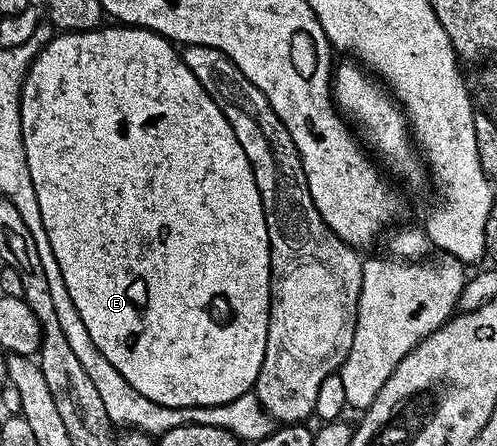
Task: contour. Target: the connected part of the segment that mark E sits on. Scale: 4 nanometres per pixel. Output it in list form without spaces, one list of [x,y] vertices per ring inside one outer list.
[[[102,26],[94,32],[66,32],[46,44],[45,49],[37,56],[29,68],[29,75],[25,77],[25,84],[21,87],[21,133],[23,146],[27,154],[27,166],[31,170],[31,182],[35,182],[35,194],[39,198],[39,214],[43,214],[43,230],[47,230],[47,238],[51,238],[51,250],[55,250],[55,262],[59,262],[59,270],[63,270],[63,282],[67,282],[67,290],[75,307],[79,309],[79,318],[83,318],[87,331],[99,351],[143,398],[151,398],[151,402],[159,402],[159,406],[168,408],[215,408],[235,402],[244,395],[252,393],[257,386],[257,379],[263,370],[263,362],[267,354],[267,338],[269,337],[269,311],[271,310],[271,242],[267,230],[267,214],[263,206],[263,198],[259,194],[259,182],[255,182],[255,170],[243,154],[243,146],[239,146],[239,138],[235,138],[235,130],[231,130],[231,122],[223,118],[223,110],[215,106],[211,94],[203,90],[199,78],[187,70],[182,53],[175,47],[173,41],[166,40],[158,32],[148,32],[146,28],[130,28],[128,26]]]

